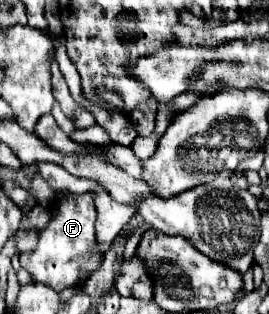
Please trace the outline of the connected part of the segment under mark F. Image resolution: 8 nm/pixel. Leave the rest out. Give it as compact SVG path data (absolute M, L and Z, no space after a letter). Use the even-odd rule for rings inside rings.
M90 192L56 194L52 208L50 208L50 222L44 230L40 230L36 250L20 252L22 268L32 274L34 282L42 282L42 284L54 288L56 292L76 286L78 282L88 278L92 272L96 272L104 262L102 254L98 252L94 222L96 222L94 194L90 194Z

